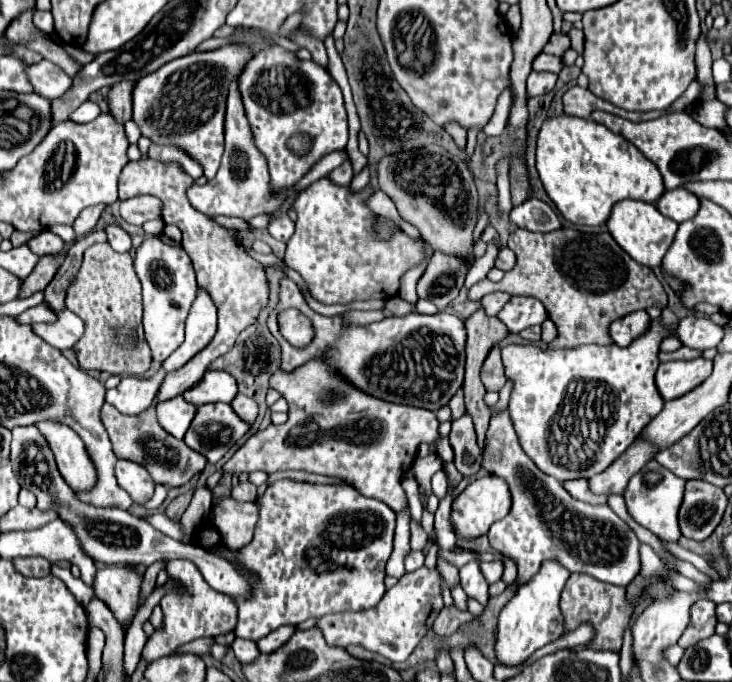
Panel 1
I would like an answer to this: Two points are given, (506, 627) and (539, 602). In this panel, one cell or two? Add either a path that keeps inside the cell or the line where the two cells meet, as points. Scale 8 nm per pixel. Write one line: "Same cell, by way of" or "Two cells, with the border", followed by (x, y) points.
Same cell, by way of (513, 619)

